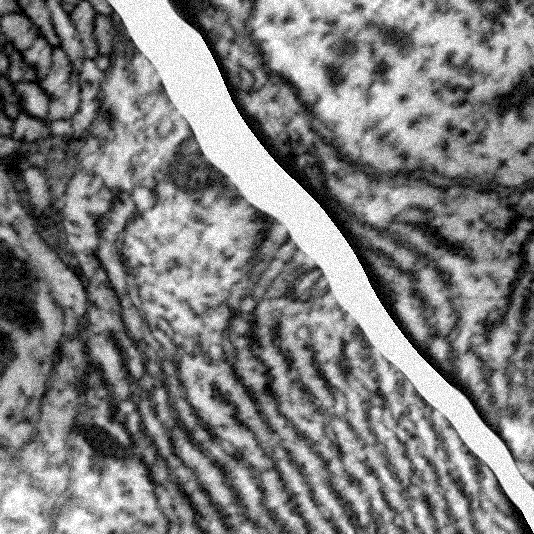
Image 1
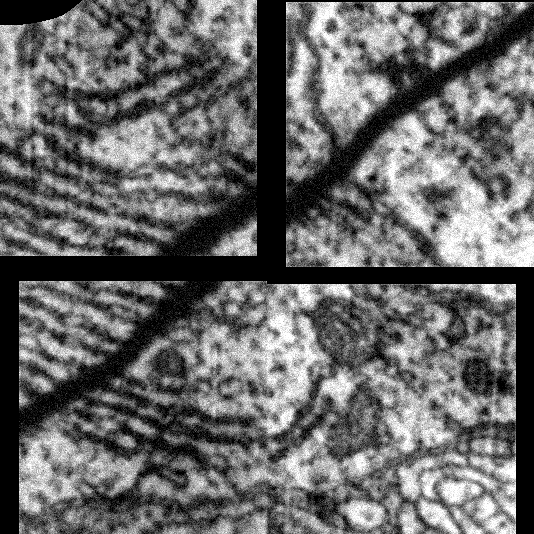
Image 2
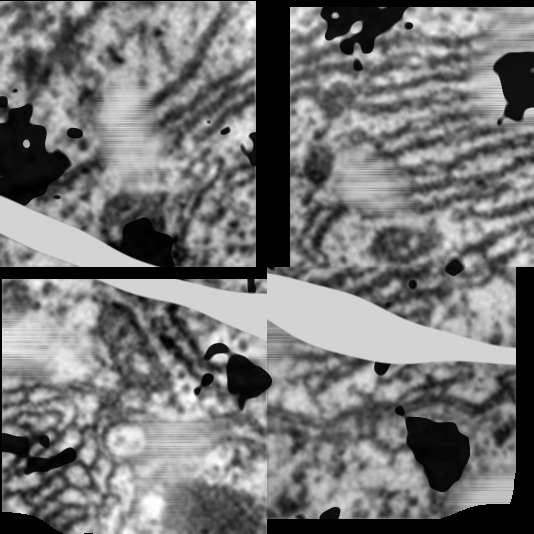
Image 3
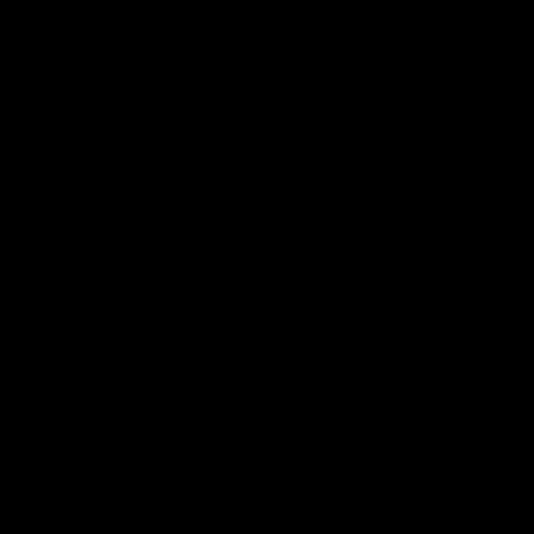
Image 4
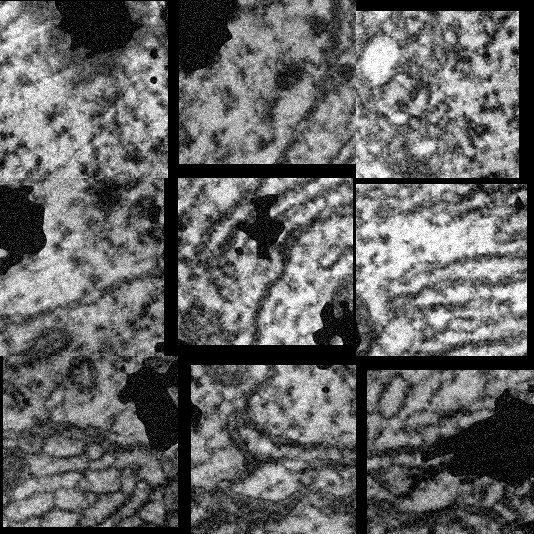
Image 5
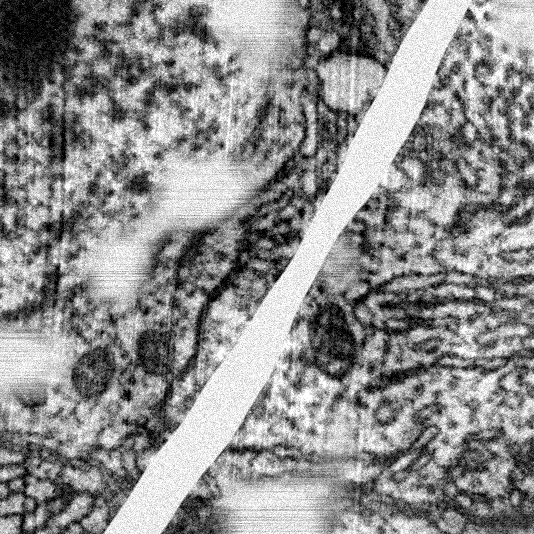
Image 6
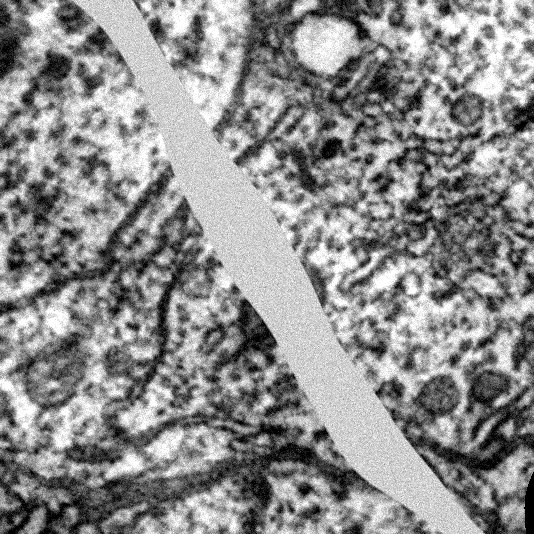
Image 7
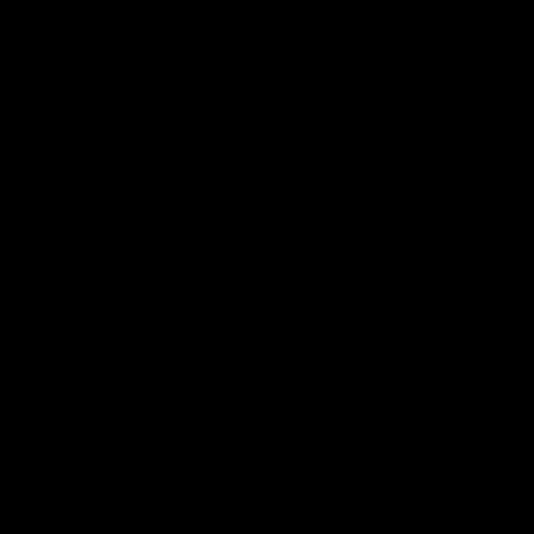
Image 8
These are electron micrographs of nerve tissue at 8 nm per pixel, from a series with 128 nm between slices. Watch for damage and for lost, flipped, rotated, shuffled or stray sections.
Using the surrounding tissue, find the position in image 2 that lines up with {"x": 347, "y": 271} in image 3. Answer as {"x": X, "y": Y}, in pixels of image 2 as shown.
{"x": 167, "y": 413}

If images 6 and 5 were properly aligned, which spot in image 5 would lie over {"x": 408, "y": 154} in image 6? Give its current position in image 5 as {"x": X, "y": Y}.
{"x": 418, "y": 148}

